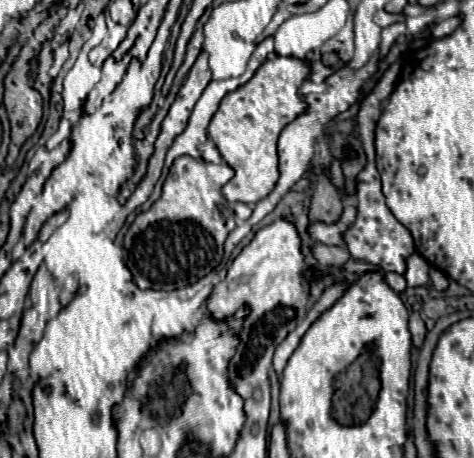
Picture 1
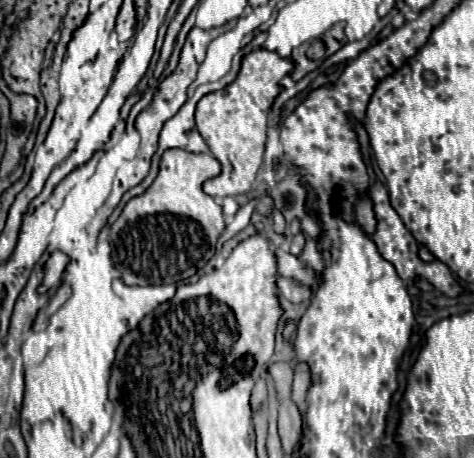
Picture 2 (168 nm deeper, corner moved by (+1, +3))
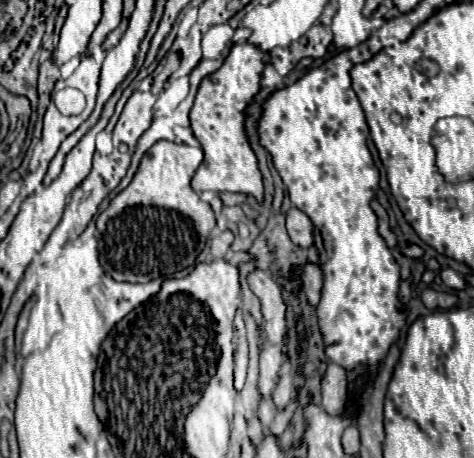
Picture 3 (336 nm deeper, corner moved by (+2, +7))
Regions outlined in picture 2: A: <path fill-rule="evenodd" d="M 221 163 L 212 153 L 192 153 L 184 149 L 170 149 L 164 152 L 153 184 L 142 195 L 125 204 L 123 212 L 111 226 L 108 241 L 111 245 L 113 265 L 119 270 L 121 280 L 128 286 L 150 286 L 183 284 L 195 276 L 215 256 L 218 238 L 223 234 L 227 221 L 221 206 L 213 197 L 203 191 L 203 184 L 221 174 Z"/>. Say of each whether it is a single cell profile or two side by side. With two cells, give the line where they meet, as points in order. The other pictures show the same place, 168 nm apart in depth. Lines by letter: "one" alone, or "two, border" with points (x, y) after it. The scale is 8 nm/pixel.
A: one

